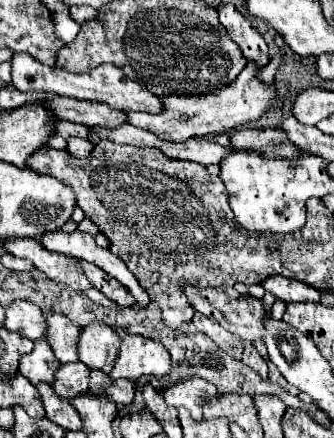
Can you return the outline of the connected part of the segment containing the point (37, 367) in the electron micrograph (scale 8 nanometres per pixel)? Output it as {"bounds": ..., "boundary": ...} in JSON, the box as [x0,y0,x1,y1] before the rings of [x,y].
{"bounds":[20,339,58,385],"boundary":[[[46,339],[36,341],[34,349],[20,357],[20,373],[34,385],[38,383],[54,383],[54,373],[58,369],[58,361],[46,343]]]}

